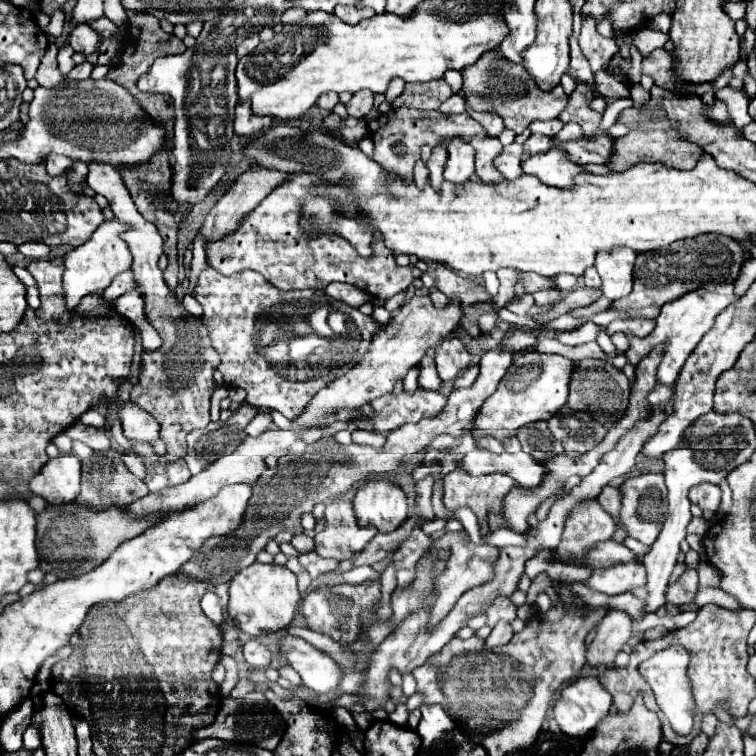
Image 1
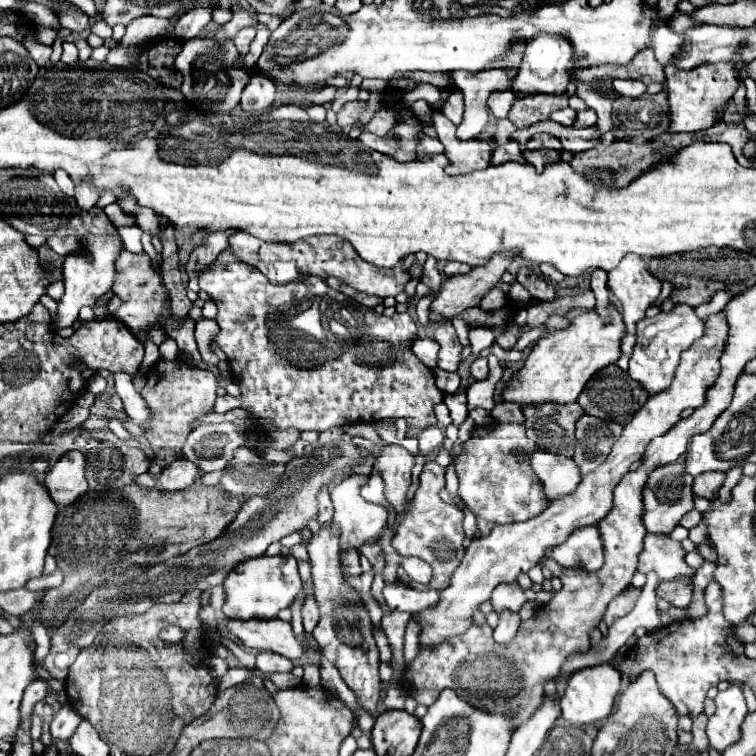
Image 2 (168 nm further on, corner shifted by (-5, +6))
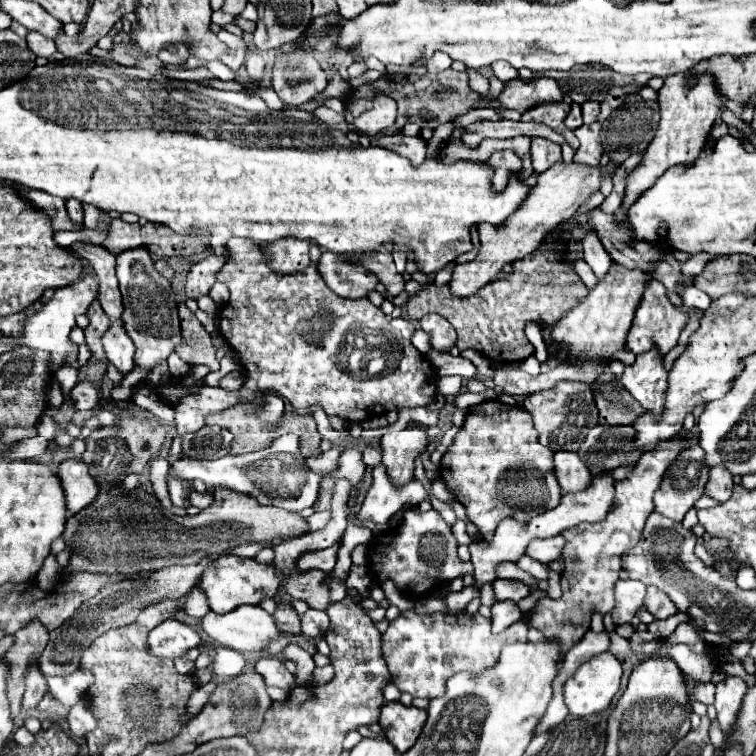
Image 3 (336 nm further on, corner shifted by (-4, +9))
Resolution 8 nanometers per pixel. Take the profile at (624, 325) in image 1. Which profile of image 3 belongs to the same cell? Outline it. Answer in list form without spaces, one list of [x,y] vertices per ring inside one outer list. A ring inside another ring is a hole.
[[[696,254],[696,256],[690,256],[690,258],[682,264],[682,274],[684,274],[684,276],[696,276],[698,272],[704,270],[704,266],[706,266],[712,258],[714,258],[712,254]]]

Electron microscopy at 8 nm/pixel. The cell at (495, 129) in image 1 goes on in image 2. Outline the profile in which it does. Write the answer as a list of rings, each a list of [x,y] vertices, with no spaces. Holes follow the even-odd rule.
[[[511,89],[503,91],[503,93],[493,93],[489,97],[489,109],[491,109],[491,115],[495,119],[505,119],[509,109],[511,109],[511,103],[515,99],[515,93]]]

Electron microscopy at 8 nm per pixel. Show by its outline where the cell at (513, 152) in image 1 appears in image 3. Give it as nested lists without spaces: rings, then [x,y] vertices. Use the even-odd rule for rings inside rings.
[[[502,150],[502,152],[494,152],[488,160],[488,166],[494,168],[494,176],[492,176],[492,186],[494,192],[502,192],[508,186],[510,176],[518,174],[522,168],[520,158],[510,152],[510,150]]]

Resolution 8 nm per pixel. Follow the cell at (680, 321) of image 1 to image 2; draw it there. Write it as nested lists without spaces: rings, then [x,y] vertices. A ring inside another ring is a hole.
[[[675,305],[669,313],[659,313],[637,323],[637,343],[629,361],[629,377],[639,381],[649,395],[667,389],[673,381],[675,369],[679,365],[679,355],[689,349],[705,333],[705,319],[699,319],[695,309],[689,305]]]

